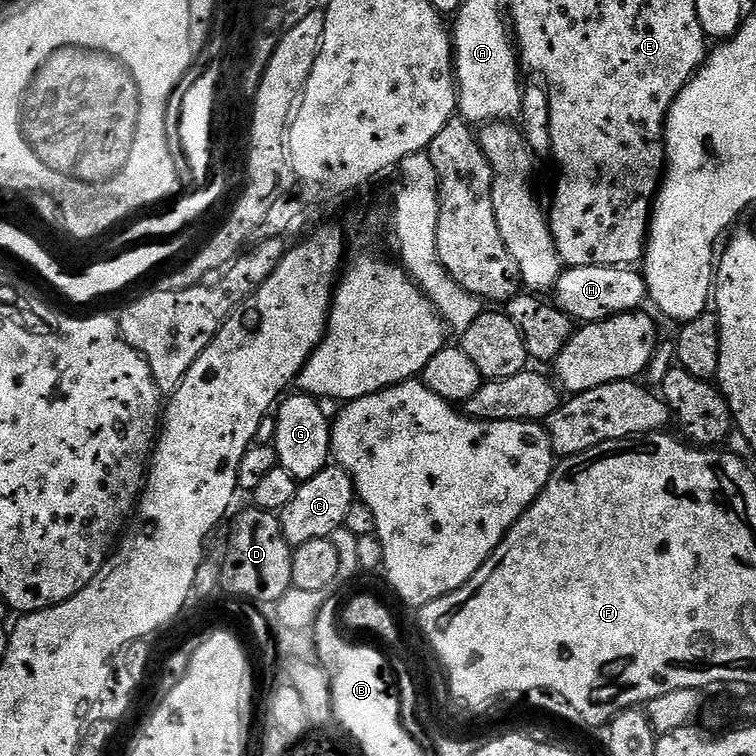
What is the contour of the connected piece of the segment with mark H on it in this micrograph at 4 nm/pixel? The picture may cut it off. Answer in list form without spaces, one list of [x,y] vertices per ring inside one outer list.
[[[632,266],[565,267],[554,289],[554,303],[571,320],[585,325],[620,316],[623,312],[635,312],[643,305],[640,303],[645,303],[647,294],[643,275]]]

